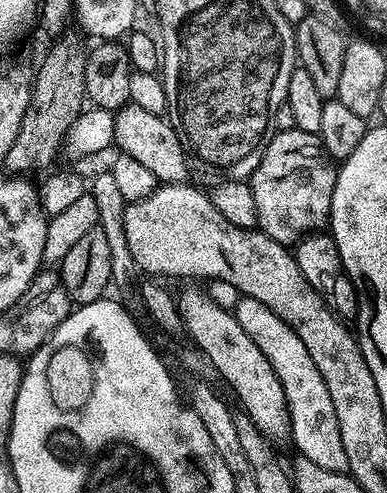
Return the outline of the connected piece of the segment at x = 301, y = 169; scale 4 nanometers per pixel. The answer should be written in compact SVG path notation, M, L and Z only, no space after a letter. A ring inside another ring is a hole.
M296 126L291 131L275 130L269 136L260 165L256 165L256 169L248 180L252 189L252 197L256 197L258 227L268 237L272 237L272 241L287 245L297 243L303 235L307 235L311 231L325 228L330 217L332 193L336 189L337 180L336 160L324 149L319 136L304 133Z

